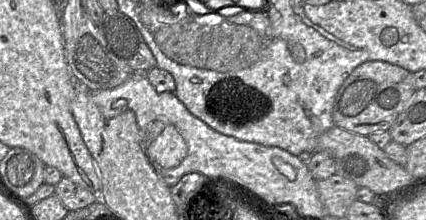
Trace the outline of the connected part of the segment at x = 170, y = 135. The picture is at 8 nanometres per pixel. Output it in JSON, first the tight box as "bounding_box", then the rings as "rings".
{"bounding_box":[149,124,188,169],"rings":[[[166,124],[164,130],[149,145],[149,162],[157,162],[164,169],[180,165],[188,148],[174,125]]]}

